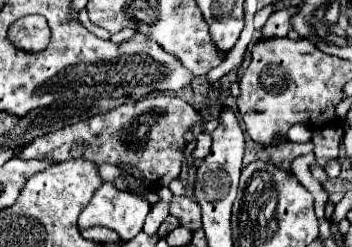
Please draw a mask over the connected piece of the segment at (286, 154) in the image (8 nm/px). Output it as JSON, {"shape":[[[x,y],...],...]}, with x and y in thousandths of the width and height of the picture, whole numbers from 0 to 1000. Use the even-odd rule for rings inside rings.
{"shape":[[[824,575],[824,591],[756,591],[750,607],[767,623],[773,656],[790,664],[790,680],[801,680],[801,688],[813,688],[813,696],[830,704],[830,680],[824,680],[830,648],[835,648],[841,632],[852,632],[852,623],[886,615],[886,599],[892,599],[892,591],[886,591],[881,575],[875,575],[875,583]],[[818,648],[824,648],[824,656],[818,656]]]}

